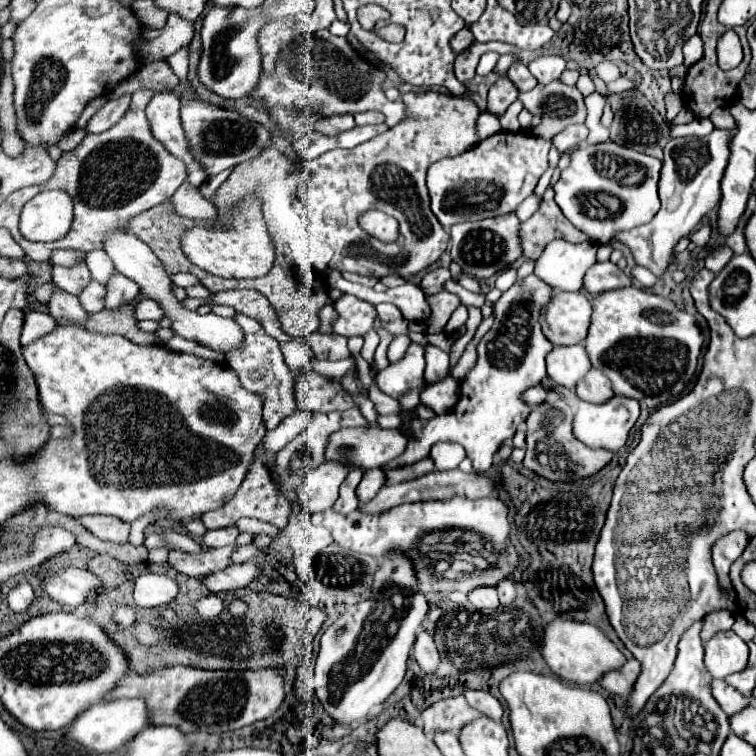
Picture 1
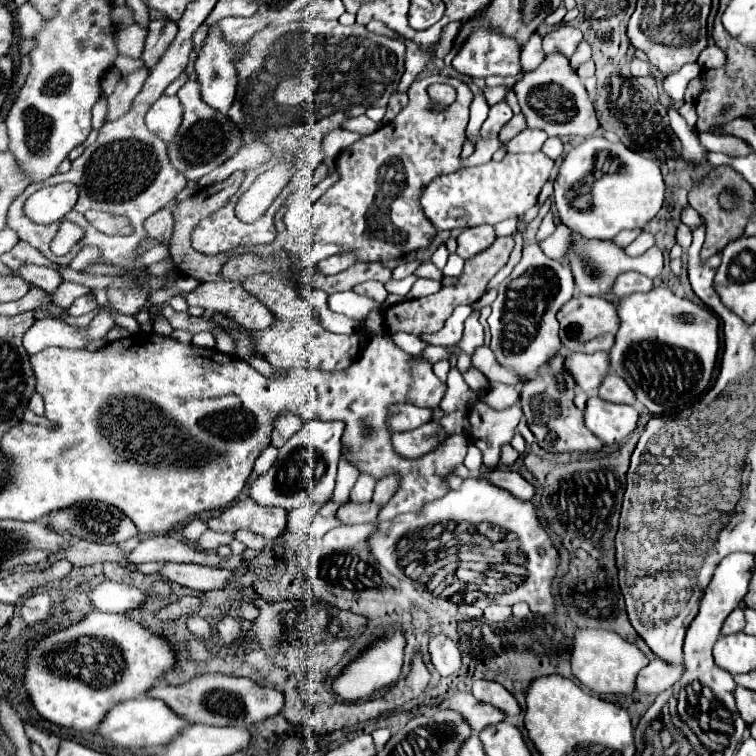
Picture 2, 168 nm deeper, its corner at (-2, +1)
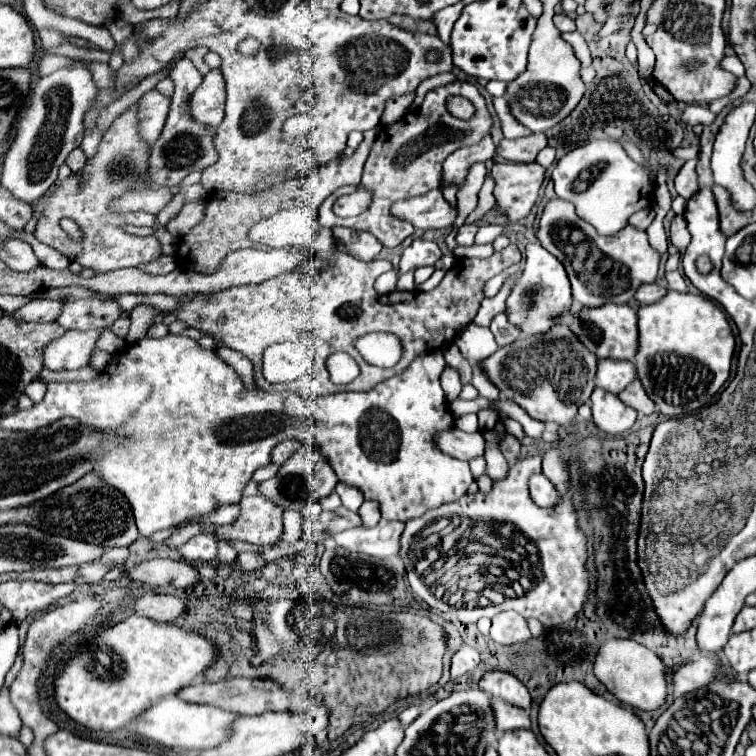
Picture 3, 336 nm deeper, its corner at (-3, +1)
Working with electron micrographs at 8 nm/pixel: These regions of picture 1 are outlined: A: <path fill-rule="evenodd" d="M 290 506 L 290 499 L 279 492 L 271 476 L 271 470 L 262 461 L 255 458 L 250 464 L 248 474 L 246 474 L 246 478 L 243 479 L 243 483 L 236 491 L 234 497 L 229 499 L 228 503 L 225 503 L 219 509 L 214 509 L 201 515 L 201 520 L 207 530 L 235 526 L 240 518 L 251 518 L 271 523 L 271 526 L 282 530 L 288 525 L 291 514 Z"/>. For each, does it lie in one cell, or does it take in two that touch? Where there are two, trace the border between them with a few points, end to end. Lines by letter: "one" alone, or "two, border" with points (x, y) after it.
A: one

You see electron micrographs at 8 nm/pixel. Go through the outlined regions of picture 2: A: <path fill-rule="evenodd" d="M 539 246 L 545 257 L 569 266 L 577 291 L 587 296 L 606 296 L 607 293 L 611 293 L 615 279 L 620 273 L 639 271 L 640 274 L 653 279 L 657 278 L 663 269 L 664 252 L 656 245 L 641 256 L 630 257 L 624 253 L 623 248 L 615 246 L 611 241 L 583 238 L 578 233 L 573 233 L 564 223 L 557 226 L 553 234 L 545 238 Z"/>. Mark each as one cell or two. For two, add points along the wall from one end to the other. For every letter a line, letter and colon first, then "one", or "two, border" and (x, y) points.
A: two, border (573, 233), (572, 240), (574, 245), (567, 255), (569, 265)

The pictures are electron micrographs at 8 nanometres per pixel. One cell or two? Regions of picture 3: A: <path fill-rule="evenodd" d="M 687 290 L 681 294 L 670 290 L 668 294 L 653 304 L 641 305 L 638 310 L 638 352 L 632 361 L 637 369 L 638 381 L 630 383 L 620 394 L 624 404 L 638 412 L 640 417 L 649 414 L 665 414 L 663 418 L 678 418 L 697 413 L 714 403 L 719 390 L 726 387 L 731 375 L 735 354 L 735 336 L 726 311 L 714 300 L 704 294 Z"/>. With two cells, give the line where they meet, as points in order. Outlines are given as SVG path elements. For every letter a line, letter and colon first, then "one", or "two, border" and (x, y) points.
A: two, border (638, 381), (644, 388), (645, 393), (655, 404), (657, 413)

